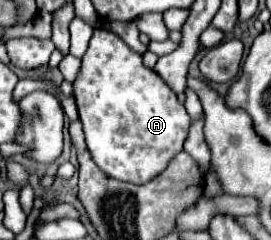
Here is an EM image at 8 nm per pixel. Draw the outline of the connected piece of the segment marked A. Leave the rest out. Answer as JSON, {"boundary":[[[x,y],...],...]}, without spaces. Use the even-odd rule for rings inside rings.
{"boundary":[[[94,29],[90,47],[82,57],[82,69],[74,83],[74,99],[86,135],[86,145],[96,165],[110,177],[144,185],[162,171],[162,157],[174,157],[183,149],[192,119],[184,105],[178,103],[174,91],[158,73],[142,65],[142,55],[132,51],[118,35],[106,29]]]}

